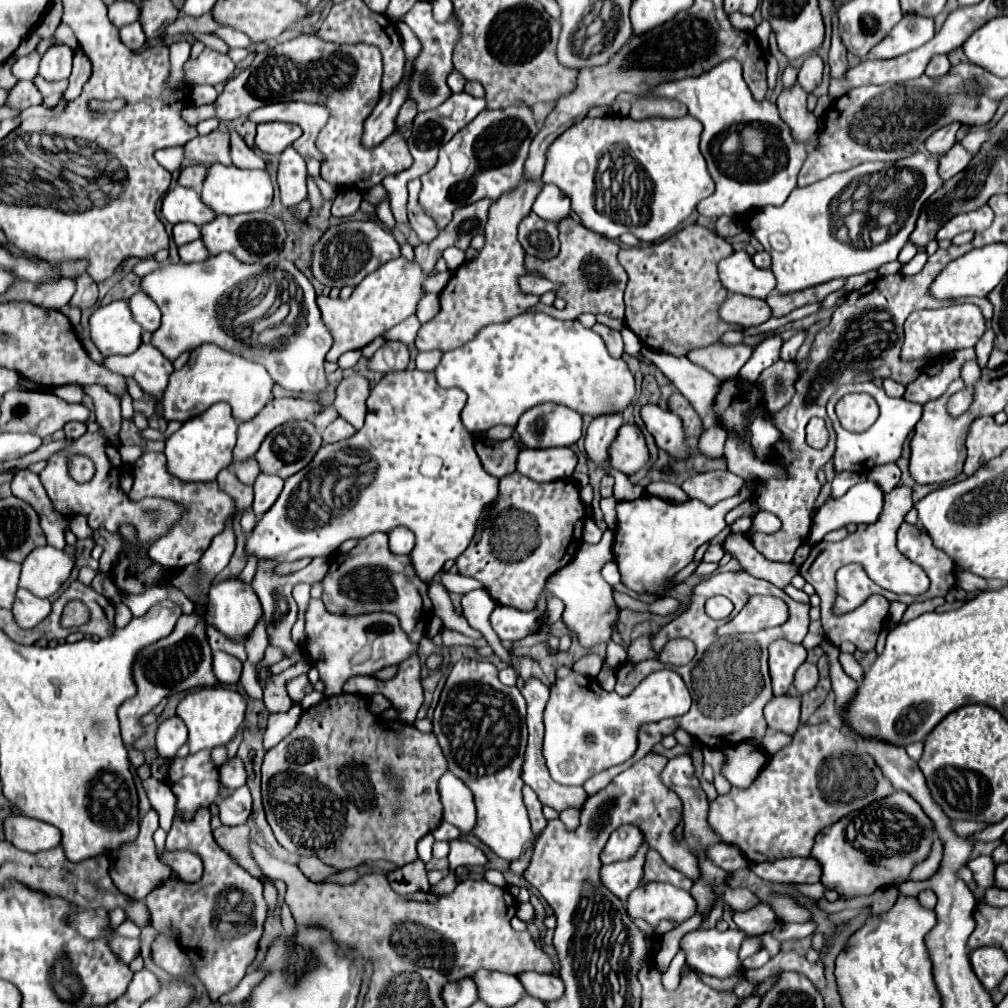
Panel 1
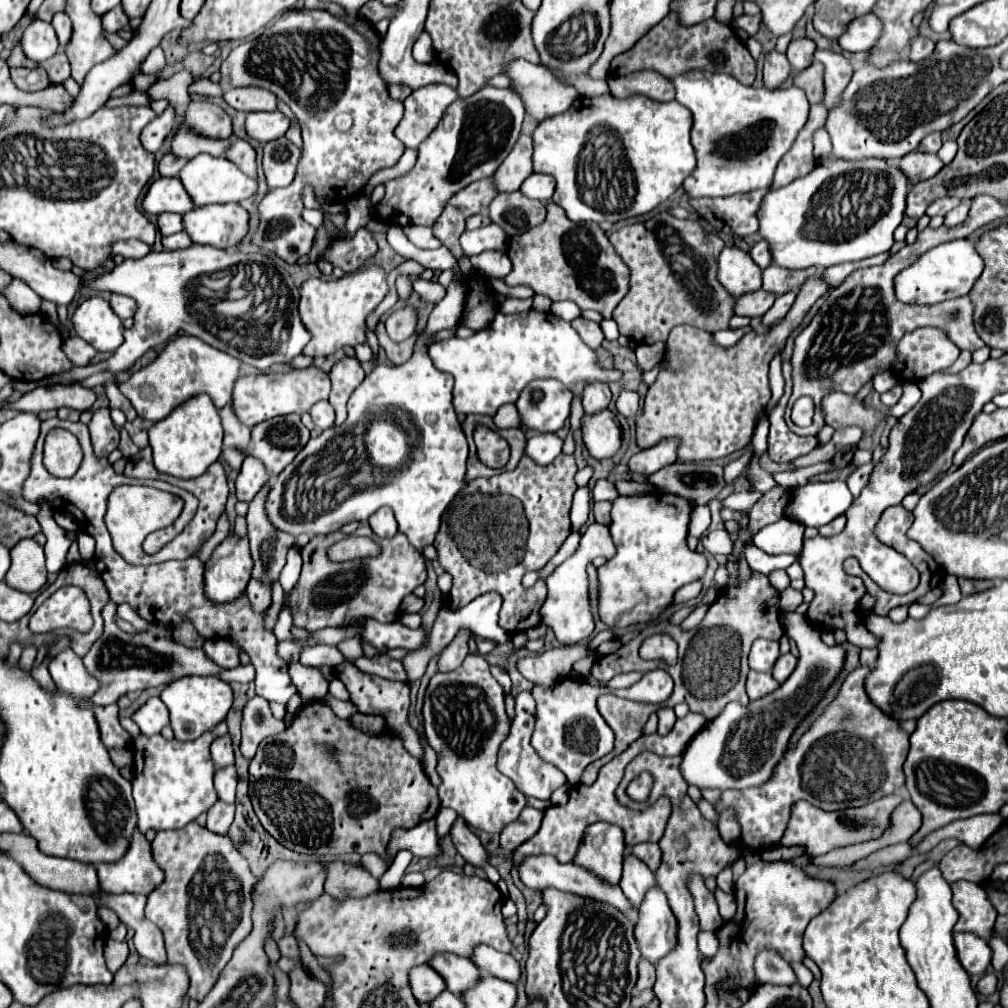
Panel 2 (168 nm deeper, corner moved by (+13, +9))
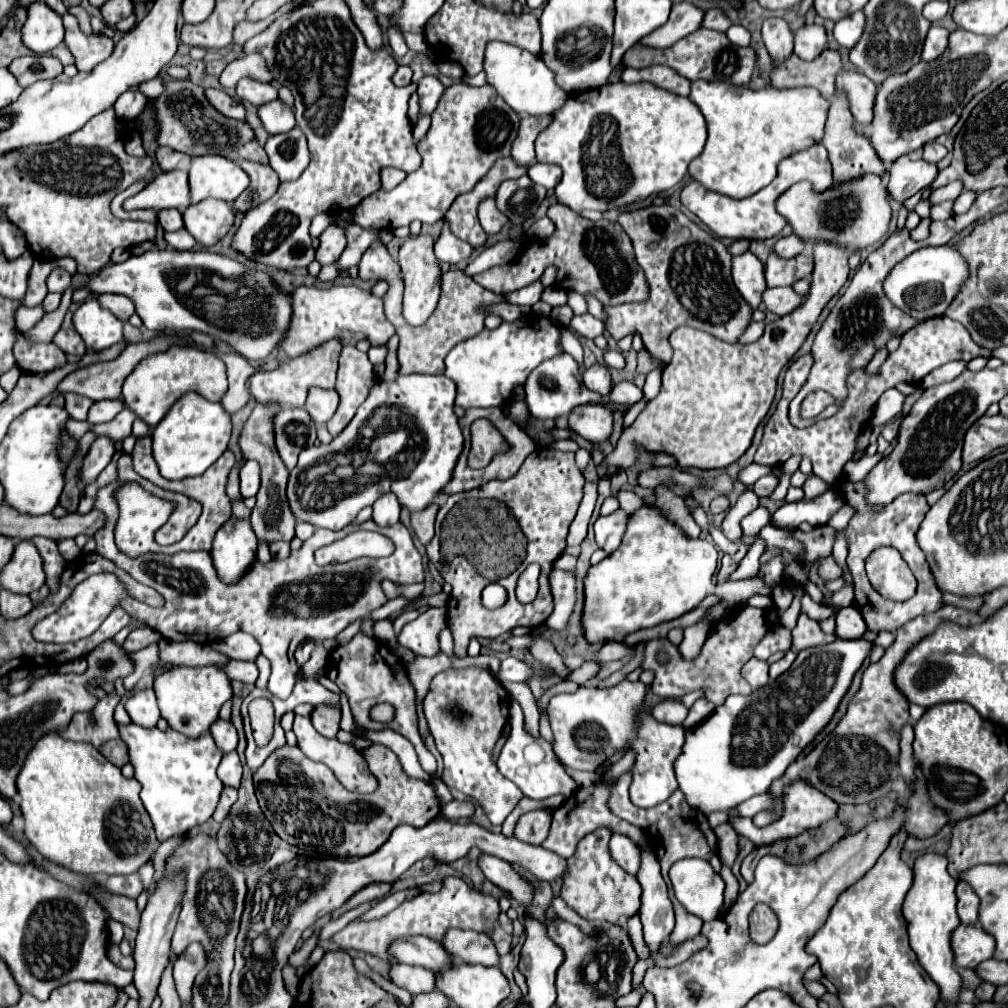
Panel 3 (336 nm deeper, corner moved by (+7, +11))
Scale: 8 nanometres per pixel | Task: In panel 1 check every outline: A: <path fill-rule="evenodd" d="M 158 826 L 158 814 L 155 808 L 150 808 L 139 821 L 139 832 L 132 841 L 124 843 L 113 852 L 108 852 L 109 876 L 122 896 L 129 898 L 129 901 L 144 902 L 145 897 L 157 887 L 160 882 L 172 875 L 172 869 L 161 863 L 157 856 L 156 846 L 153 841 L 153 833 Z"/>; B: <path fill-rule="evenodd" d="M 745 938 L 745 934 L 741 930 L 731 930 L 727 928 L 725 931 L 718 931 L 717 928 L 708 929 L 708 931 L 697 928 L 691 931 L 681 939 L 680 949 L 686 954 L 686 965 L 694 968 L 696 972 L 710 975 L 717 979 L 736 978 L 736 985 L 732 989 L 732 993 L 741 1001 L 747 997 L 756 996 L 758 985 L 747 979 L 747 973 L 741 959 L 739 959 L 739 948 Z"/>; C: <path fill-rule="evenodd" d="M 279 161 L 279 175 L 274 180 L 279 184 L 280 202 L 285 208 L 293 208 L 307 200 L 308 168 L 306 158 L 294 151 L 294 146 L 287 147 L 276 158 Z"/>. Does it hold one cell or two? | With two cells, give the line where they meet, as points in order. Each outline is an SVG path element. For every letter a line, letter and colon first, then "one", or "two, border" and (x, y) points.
A: one
B: one
C: one

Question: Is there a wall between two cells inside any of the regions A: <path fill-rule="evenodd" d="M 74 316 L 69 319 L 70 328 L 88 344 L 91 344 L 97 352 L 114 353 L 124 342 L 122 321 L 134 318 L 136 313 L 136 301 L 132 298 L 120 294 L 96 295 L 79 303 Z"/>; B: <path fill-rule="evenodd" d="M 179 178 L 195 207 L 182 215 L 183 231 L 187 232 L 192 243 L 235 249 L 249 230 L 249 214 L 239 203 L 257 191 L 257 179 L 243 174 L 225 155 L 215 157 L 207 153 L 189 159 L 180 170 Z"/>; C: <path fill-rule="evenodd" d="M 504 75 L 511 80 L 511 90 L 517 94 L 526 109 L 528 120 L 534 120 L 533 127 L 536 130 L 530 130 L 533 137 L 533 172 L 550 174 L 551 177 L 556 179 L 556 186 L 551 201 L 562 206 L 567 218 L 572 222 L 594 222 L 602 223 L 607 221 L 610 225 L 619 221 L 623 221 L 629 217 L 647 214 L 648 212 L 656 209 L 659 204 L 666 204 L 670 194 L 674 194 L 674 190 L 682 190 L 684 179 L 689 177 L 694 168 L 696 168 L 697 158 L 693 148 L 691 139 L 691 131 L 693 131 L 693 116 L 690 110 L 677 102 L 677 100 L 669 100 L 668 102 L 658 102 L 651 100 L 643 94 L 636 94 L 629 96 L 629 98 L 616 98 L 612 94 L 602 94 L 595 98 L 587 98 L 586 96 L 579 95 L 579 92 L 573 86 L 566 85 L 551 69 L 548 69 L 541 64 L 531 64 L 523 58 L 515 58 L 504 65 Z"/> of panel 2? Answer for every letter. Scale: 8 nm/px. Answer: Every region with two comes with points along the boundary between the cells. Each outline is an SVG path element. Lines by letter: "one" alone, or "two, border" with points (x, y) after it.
A: two, border (108, 296), (109, 307), (122, 320)
B: two, border (238, 203), (209, 203), (195, 207)
C: two, border (579, 97), (564, 111), (546, 117), (534, 124)

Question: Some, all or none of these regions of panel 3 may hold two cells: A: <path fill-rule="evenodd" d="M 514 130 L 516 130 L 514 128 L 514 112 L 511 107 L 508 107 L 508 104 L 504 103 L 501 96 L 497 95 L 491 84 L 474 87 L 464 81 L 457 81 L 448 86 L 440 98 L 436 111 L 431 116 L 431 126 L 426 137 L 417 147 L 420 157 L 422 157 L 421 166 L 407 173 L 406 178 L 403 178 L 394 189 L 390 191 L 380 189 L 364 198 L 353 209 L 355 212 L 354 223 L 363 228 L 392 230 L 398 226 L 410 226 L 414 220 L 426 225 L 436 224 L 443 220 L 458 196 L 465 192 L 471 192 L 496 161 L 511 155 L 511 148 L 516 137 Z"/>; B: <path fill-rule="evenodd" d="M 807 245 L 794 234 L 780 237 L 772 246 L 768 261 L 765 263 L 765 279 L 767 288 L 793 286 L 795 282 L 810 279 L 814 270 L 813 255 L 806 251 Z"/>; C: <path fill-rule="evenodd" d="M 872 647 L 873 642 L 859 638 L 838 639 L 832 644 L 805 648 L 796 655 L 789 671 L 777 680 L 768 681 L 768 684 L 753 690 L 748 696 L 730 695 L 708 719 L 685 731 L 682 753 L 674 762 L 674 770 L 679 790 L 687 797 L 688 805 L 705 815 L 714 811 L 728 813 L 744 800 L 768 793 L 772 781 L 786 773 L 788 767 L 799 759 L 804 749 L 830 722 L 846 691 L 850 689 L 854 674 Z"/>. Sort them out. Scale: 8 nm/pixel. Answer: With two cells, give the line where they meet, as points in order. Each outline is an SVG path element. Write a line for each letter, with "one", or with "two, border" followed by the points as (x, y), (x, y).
A: one
B: two, border (806, 251), (788, 258), (779, 256), (774, 252), (771, 253)
C: one

